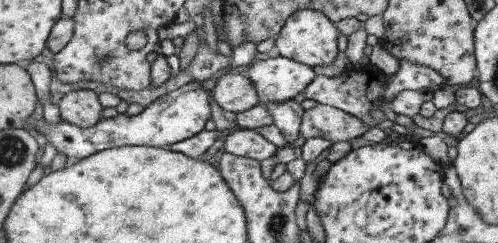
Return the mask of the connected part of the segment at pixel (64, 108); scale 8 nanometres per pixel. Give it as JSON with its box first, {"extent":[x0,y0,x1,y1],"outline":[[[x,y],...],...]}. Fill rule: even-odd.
{"extent":[57,90,102,128],"outline":[[[76,90],[64,94],[57,107],[62,121],[80,128],[90,128],[101,119],[102,108],[97,95],[90,90]]]}

